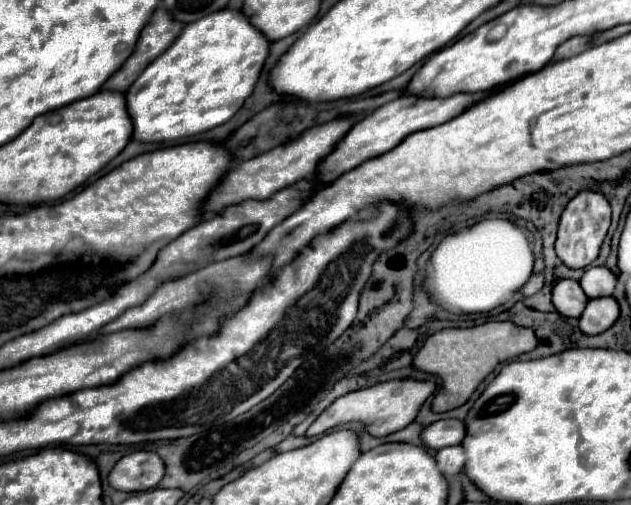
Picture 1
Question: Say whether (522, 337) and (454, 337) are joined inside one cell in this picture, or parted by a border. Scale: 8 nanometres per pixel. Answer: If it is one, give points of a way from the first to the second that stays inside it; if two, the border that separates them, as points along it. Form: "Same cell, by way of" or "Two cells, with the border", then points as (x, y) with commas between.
Same cell, by way of (488, 338)

